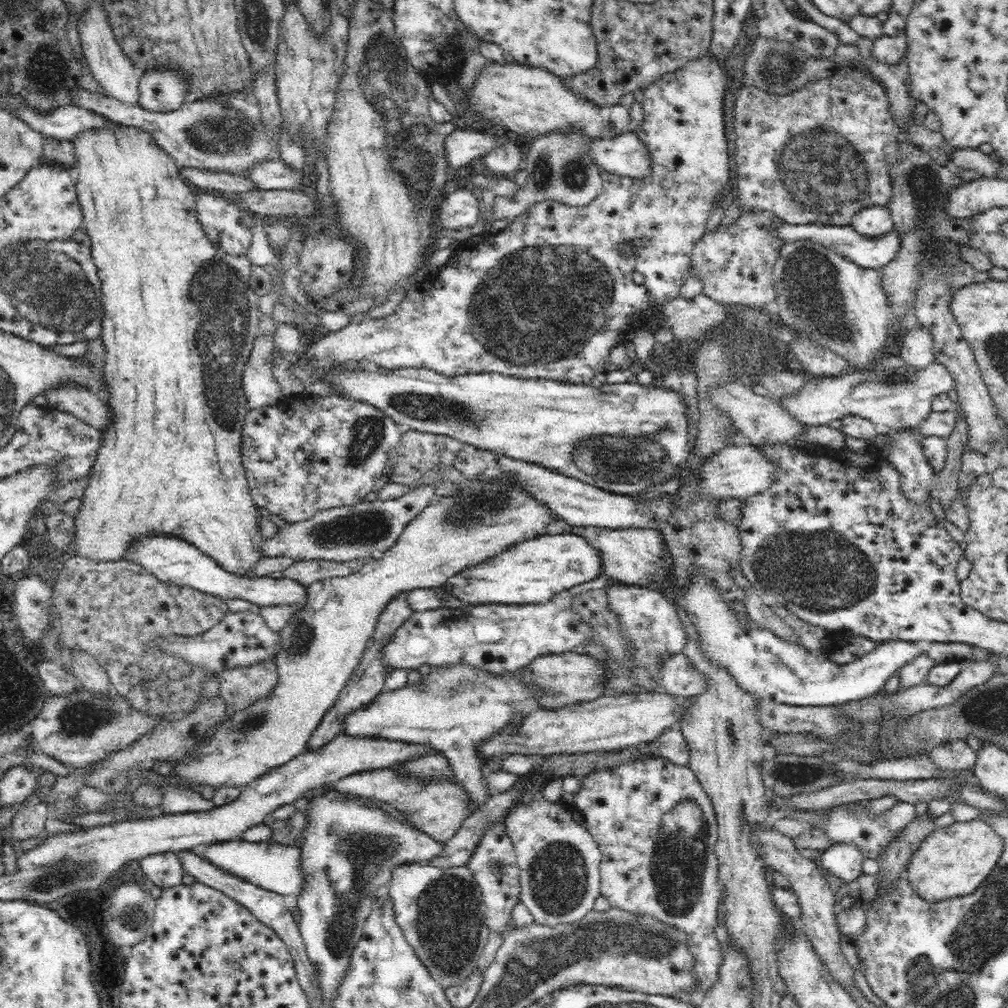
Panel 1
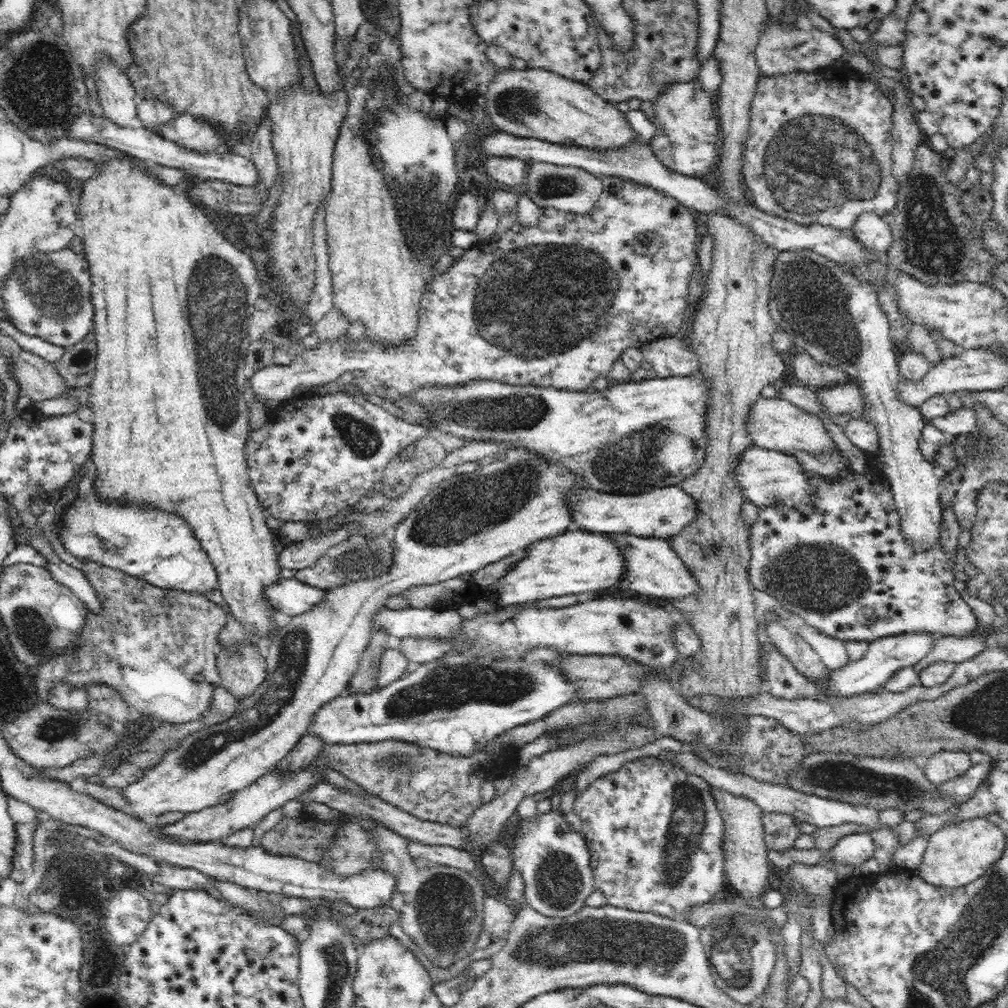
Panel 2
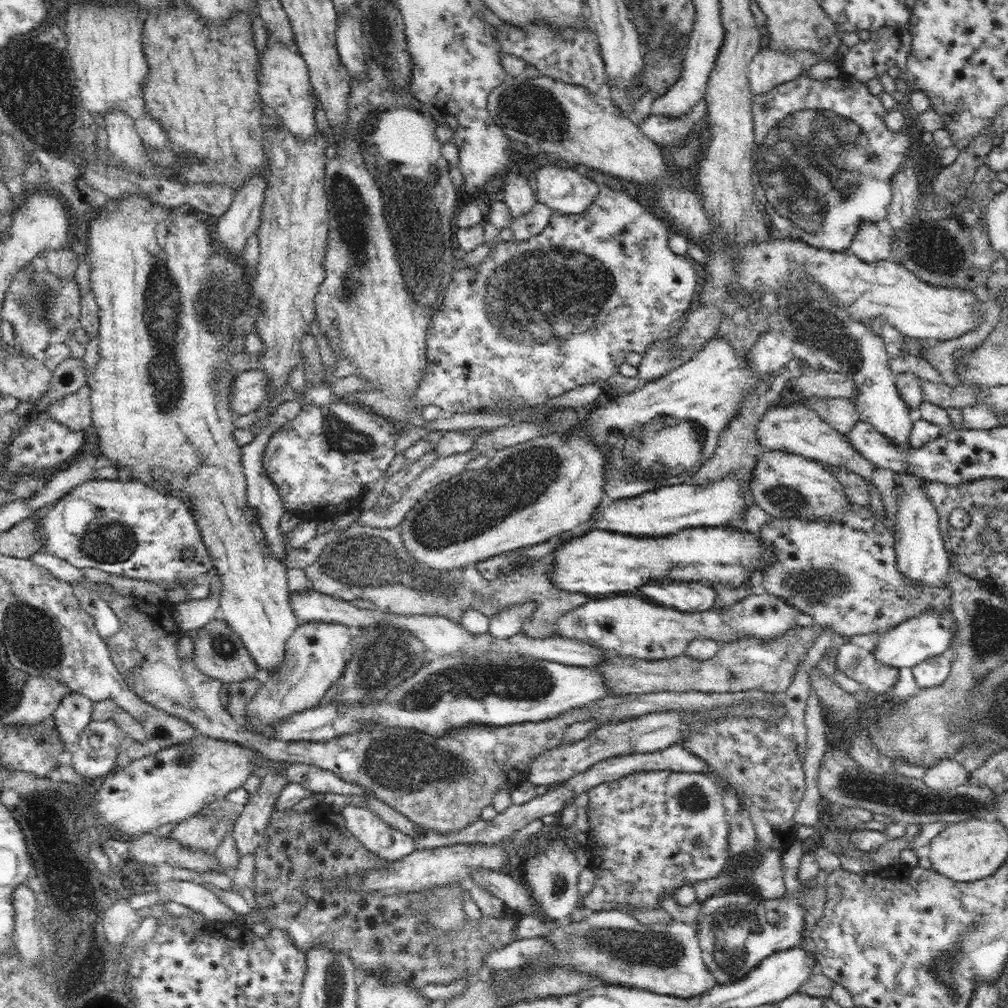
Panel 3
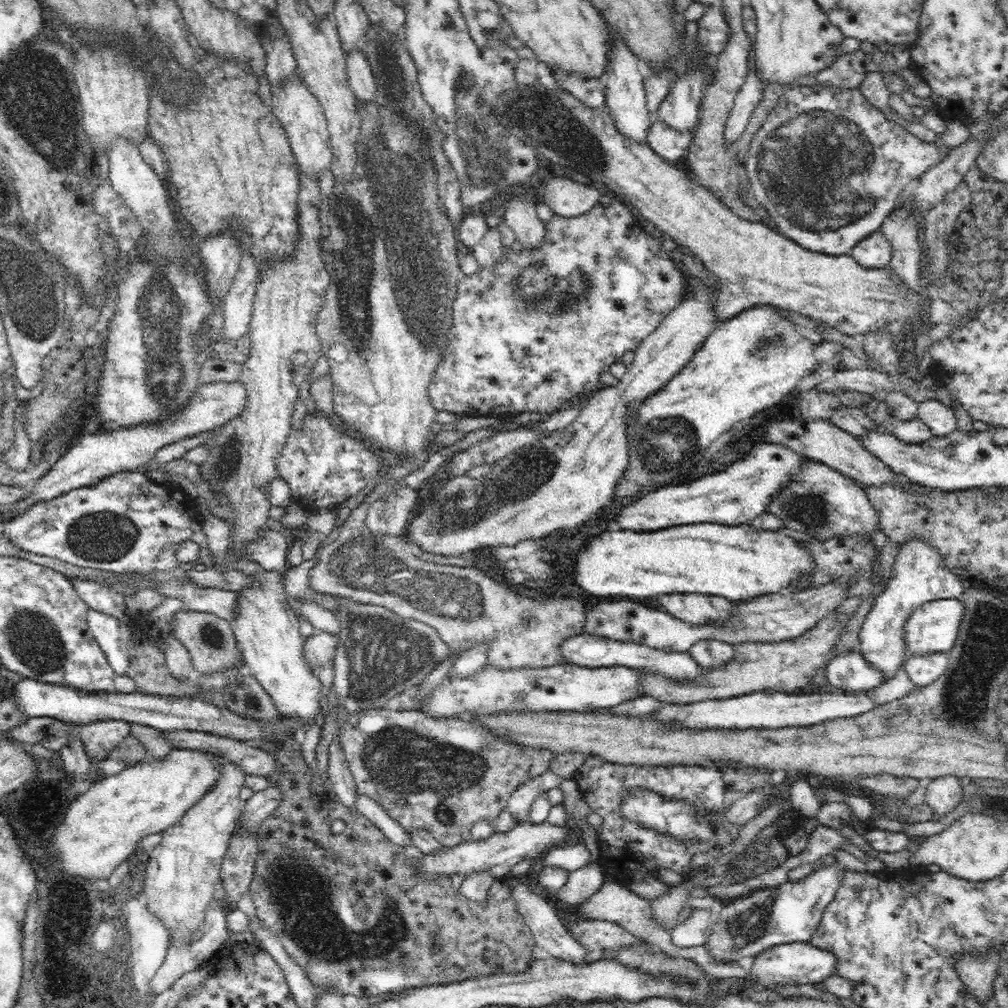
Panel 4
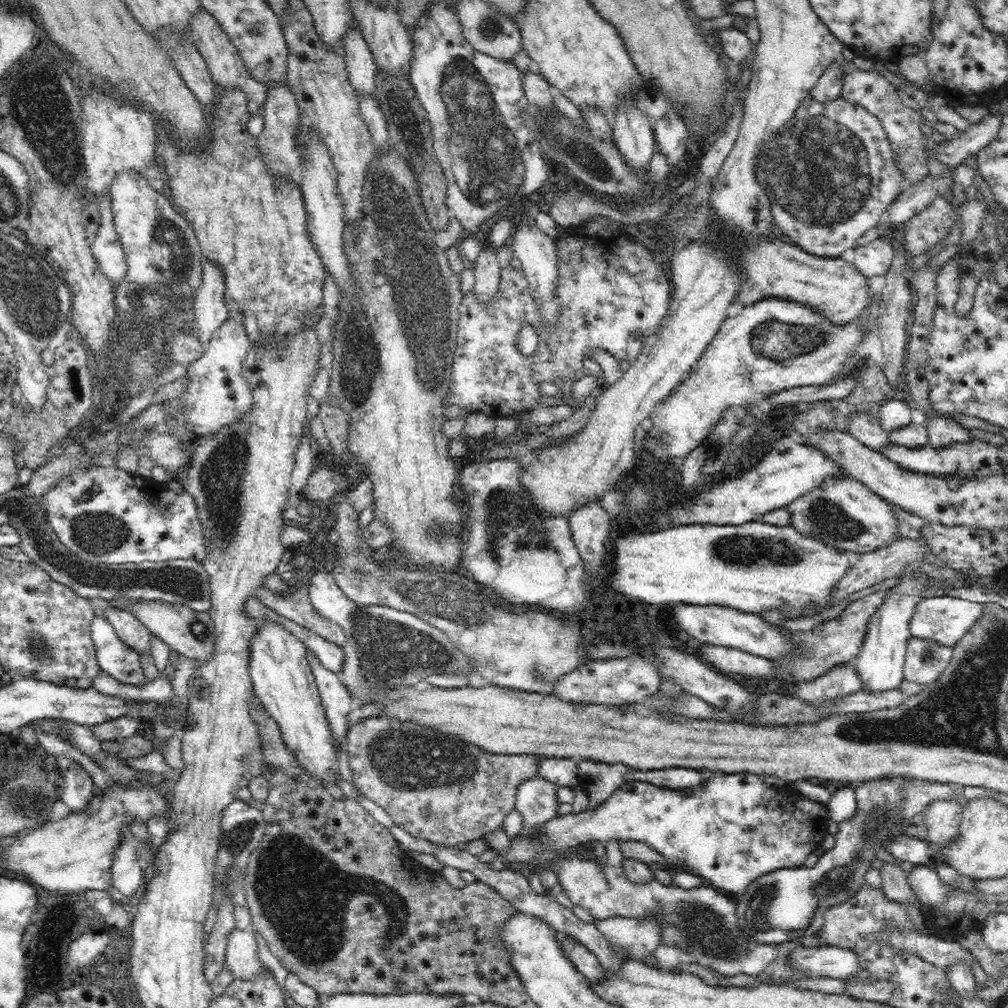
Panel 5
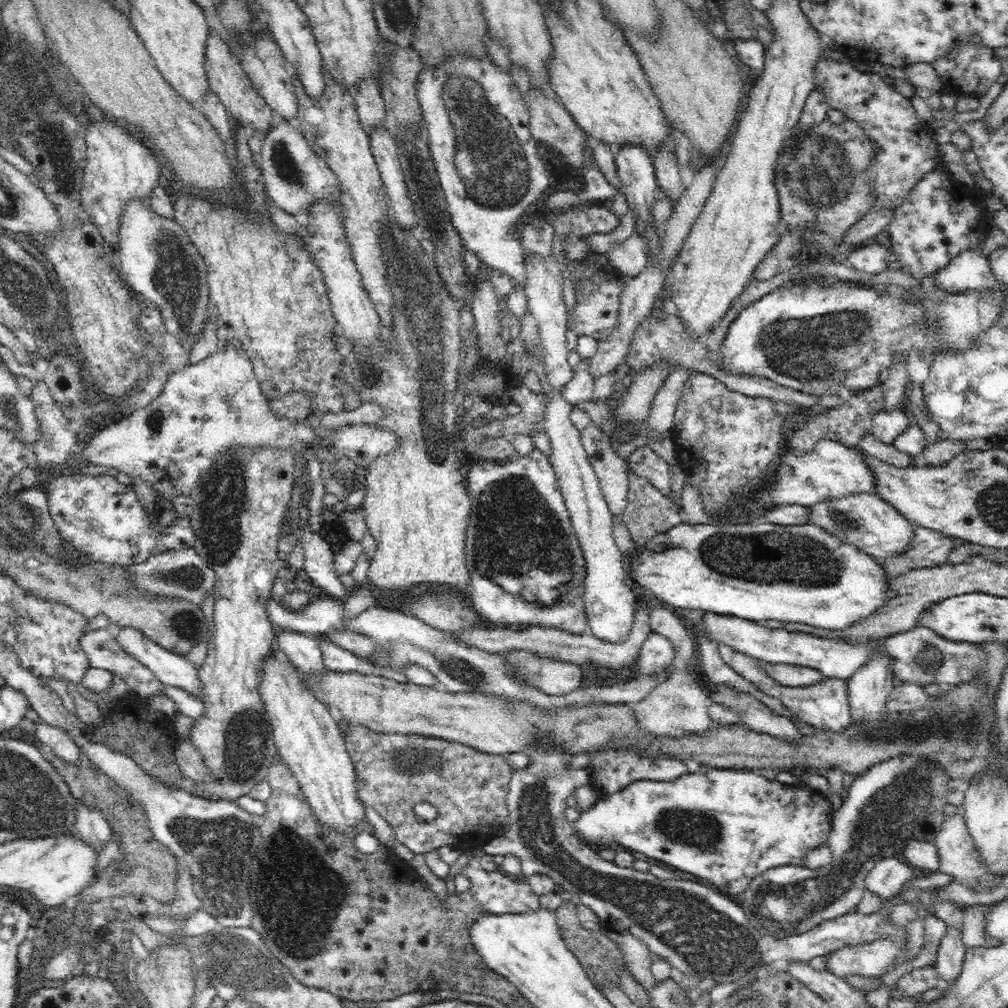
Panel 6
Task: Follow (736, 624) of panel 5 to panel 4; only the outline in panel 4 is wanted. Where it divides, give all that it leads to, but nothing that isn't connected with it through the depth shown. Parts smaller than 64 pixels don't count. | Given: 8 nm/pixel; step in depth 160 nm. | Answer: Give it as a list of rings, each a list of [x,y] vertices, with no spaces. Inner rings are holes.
[[[672,592],[657,595],[662,609],[688,622],[708,622],[710,618],[724,618],[732,601],[716,594]]]

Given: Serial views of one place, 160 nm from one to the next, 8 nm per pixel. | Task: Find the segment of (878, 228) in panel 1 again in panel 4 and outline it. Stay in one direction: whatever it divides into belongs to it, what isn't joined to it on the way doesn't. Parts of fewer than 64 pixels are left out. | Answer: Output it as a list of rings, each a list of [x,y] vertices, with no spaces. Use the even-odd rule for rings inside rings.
[[[878,230],[856,242],[850,254],[862,266],[889,266],[891,261],[891,244],[886,235],[881,230]]]

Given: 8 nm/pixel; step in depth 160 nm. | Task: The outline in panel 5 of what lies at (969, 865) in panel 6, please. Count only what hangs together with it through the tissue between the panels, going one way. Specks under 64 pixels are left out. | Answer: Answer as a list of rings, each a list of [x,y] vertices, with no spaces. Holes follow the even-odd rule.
[[[957,797],[932,800],[926,804],[922,816],[922,827],[928,829],[927,841],[932,847],[944,845],[953,835],[963,816],[963,807]]]

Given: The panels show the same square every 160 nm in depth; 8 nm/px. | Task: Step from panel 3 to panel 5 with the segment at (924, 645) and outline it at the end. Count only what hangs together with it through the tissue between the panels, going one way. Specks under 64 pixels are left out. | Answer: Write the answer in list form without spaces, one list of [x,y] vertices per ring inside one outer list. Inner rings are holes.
[[[934,596],[924,598],[917,606],[909,626],[911,638],[920,641],[932,641],[933,644],[953,648],[957,642],[968,632],[972,622],[980,616],[981,604],[972,603],[960,598],[948,596]]]

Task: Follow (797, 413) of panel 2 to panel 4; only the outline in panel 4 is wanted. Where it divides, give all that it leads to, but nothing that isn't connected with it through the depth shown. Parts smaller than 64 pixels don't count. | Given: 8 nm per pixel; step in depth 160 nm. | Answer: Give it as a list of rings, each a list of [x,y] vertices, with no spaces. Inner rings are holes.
[[[800,415],[797,418],[774,420],[774,422],[766,424],[764,440],[770,444],[782,445],[816,462],[827,464],[845,477],[850,477],[857,484],[880,484],[888,482],[894,477],[894,474],[888,471],[888,467],[881,464],[876,457],[873,457],[868,450],[860,445],[853,434],[838,428],[826,418],[808,418]]]

